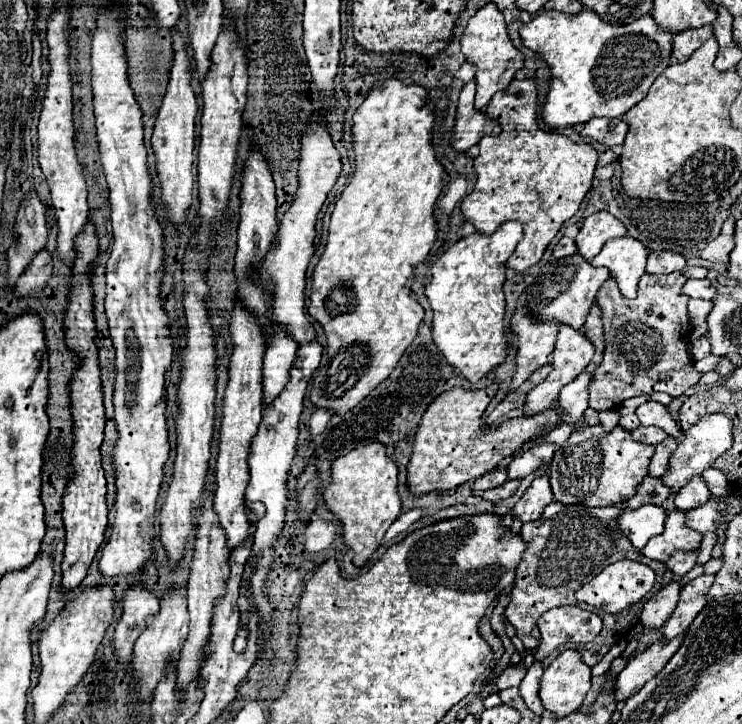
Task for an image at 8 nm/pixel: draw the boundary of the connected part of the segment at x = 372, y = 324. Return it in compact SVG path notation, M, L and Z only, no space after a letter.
M387 77L377 81L369 95L365 97L365 101L361 103L361 107L355 111L353 115L353 147L355 147L355 173L351 183L345 187L345 191L341 193L341 197L335 203L335 211L331 213L331 223L329 223L329 237L327 237L327 245L325 251L319 259L319 263L313 269L311 275L311 291L309 291L309 315L313 319L317 319L327 335L327 363L321 363L319 369L315 371L315 379L313 379L313 389L311 389L311 401L317 407L327 407L333 409L335 413L347 413L349 409L353 409L361 399L365 399L381 381L385 381L389 377L389 373L393 371L393 367L397 365L397 361L401 359L401 355L405 353L405 349L411 345L411 341L417 335L419 323L423 319L423 307L419 305L419 301L413 297L411 285L417 279L415 267L419 263L423 263L429 255L429 249L433 247L435 239L437 239L437 219L433 215L435 211L435 201L441 195L441 189L445 187L449 175L445 171L445 167L441 165L441 161L435 155L435 145L433 145L433 125L435 125L435 115L433 115L433 103L429 103L429 95L427 89L423 85L407 85L405 81L397 79L397 77Z

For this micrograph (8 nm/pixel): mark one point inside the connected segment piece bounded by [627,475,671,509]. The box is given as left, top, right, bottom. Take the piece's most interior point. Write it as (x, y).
(652, 490)

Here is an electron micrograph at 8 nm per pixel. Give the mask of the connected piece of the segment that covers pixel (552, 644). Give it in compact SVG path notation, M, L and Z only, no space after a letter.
M581 607L549 609L541 617L541 661L563 643L589 643L601 631L601 619Z

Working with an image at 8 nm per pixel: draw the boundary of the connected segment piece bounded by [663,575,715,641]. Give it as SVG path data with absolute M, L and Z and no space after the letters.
M701 575L693 581L689 581L681 589L681 599L669 617L669 621L663 625L663 637L669 641L677 635L683 635L691 621L697 617L697 613L705 607L707 603L707 593L715 581L715 575Z

